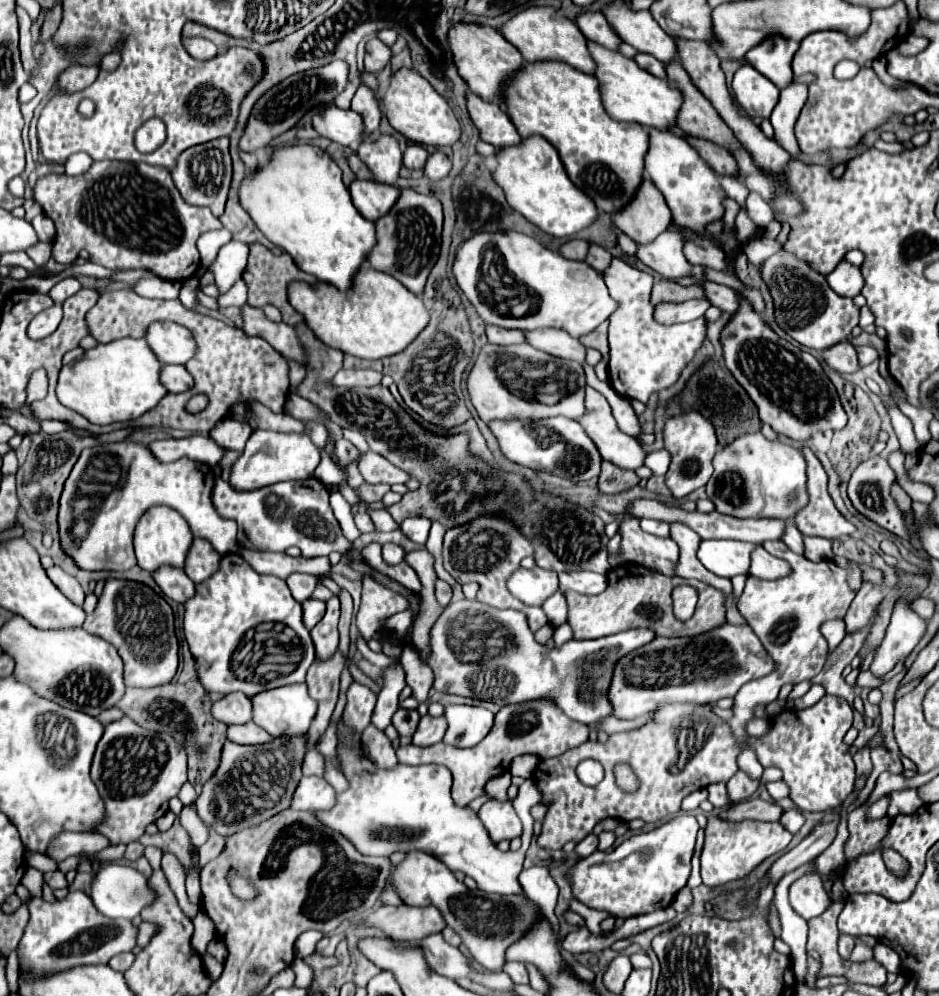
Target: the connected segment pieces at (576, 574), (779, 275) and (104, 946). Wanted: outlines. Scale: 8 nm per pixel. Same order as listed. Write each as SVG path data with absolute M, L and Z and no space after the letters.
M571 570L559 574L559 588L563 594L569 590L583 595L597 595L605 590L605 576L595 572L583 572L583 570Z
M779 250L759 266L759 272L773 296L775 322L793 340L797 340L807 348L815 348L815 350L831 348L847 340L857 324L865 328L875 322L875 316L867 306L861 308L861 322L859 322L859 306L855 306L853 298L843 298L835 294L829 288L825 276L819 274L817 270L811 270L811 266L807 266L807 262L803 262L801 258L795 258L795 254L787 254L785 250Z
M71 890L65 900L55 904L49 904L43 898L31 898L29 912L29 924L17 948L19 966L27 980L79 964L107 964L113 956L131 952L137 946L137 926L125 918L113 920L99 914L85 892Z

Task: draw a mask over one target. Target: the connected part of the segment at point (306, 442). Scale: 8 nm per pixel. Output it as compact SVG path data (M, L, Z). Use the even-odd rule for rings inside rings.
M255 430L243 450L243 456L235 462L231 474L233 490L255 490L259 486L271 486L283 480L311 478L319 464L319 448L303 434L281 434L269 430Z

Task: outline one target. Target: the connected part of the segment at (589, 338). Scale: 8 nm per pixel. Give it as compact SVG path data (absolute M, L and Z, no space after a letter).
M607 322L599 324L597 330L593 334L587 334L583 338L579 338L581 342L585 342L585 346L589 348L597 348L597 350L607 350Z

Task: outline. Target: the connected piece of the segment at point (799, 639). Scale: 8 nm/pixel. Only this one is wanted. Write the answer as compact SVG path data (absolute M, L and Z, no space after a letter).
M763 542L763 548L789 562L791 572L777 580L759 580L753 576L747 576L745 590L737 602L737 608L745 622L753 628L765 650L771 654L775 662L775 670L769 676L751 680L741 686L741 690L735 694L735 716L729 720L729 726L737 740L747 740L745 724L755 718L753 708L757 704L769 704L777 700L777 694L783 684L791 682L803 682L815 678L827 658L829 658L829 646L827 640L821 636L821 624L825 620L843 618L851 600L855 598L855 592L847 586L847 572L839 568L833 560L821 560L811 562L805 556L799 556L791 552L785 542Z

